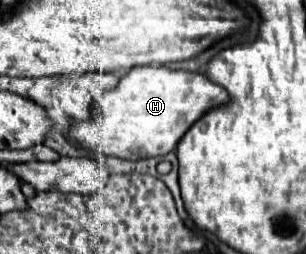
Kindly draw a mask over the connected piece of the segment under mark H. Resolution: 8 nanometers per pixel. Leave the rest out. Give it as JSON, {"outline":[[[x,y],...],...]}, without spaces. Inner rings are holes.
{"outline":[[[135,67],[115,89],[105,91],[97,101],[99,115],[89,121],[73,121],[69,139],[93,155],[113,155],[119,159],[149,159],[167,155],[185,135],[185,131],[209,109],[225,105],[229,93],[203,73],[191,73],[169,67]]]}

